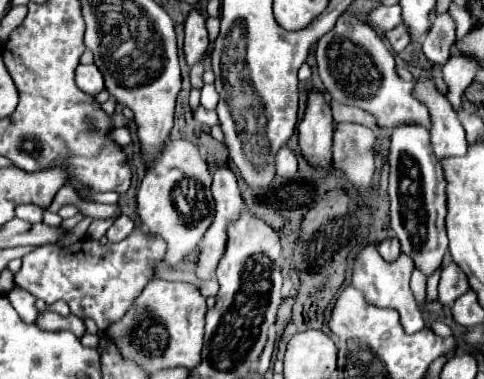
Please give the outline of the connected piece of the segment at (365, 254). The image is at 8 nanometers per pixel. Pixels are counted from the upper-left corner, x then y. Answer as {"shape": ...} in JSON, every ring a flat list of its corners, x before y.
{"shape":[[368,243,366,249,356,257,352,267,352,285,364,293,364,299,376,307,392,307,400,313,400,323,406,333,416,333,424,329,424,315,418,309,414,295,410,291,410,275,414,271,414,263,408,255,400,255,394,263,386,263,376,249,376,243]]}

